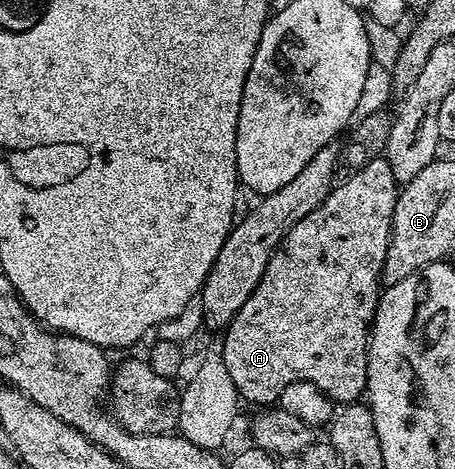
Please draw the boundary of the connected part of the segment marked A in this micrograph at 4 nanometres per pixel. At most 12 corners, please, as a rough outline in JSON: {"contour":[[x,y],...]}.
{"contour":[[367,162],[223,332],[242,401],[366,395],[399,185]]}

